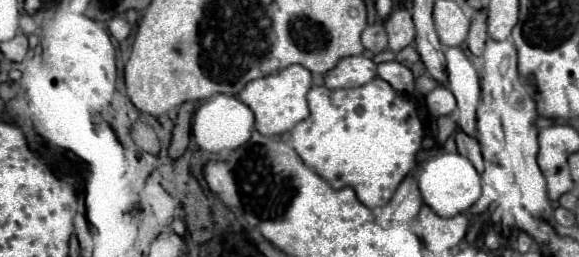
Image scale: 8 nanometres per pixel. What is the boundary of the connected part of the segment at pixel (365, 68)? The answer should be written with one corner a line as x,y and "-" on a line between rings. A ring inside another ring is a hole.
353,55
345,57
343,61
337,63
335,69
327,71
323,75
323,81
329,89
339,89
339,87
359,87
371,81
377,75
377,65
363,57
363,55

